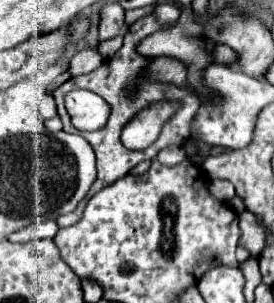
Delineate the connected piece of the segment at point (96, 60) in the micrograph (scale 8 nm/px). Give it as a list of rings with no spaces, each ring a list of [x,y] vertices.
[[[86,49],[86,51],[80,51],[72,57],[70,61],[70,67],[68,67],[68,73],[72,77],[76,75],[86,75],[88,71],[94,71],[96,67],[100,67],[100,63],[104,63],[102,55],[98,51],[92,51],[92,49]]]

